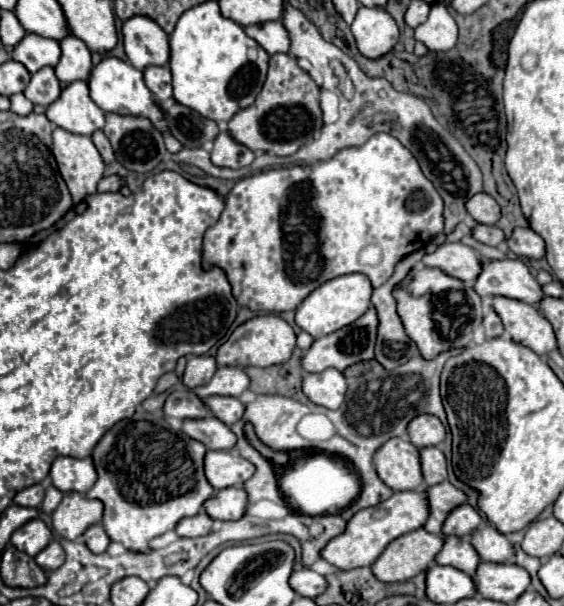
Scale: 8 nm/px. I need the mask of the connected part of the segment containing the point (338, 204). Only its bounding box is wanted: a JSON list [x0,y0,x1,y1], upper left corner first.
[204,133,444,313]

